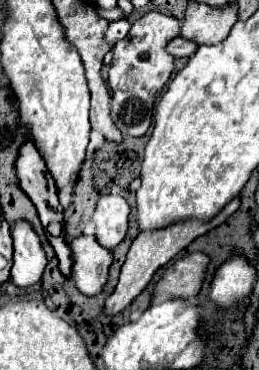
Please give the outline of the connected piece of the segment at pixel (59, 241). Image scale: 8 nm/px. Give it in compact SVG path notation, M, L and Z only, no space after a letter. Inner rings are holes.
M48 235L48 241L50 241L50 245L52 245L54 251L56 251L56 257L58 257L58 261L60 261L58 267L60 267L60 271L62 271L62 275L70 277L72 259L70 259L70 247L68 247L68 243L64 241L64 235L60 235L60 237Z

